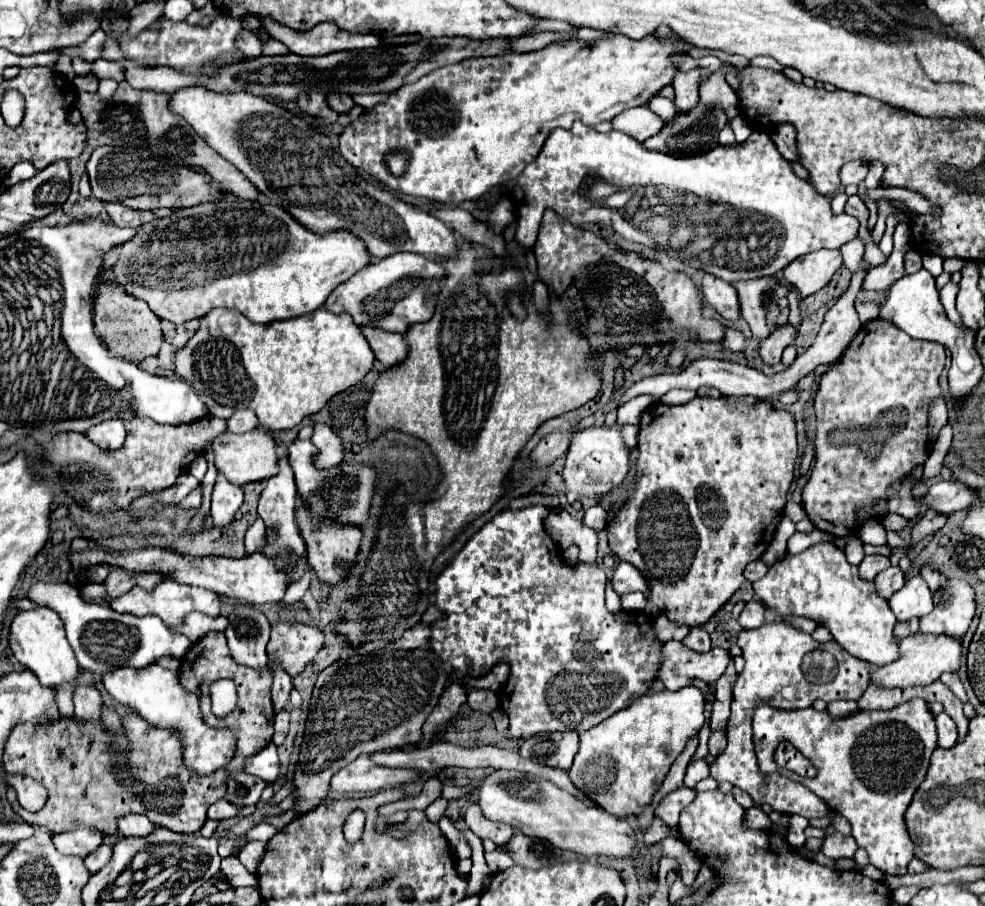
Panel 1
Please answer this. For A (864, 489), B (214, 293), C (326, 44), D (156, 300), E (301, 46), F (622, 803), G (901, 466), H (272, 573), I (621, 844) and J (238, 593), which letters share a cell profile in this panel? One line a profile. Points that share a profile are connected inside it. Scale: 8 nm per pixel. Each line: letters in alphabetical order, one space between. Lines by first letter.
A G
B D
C E
F
H J
I

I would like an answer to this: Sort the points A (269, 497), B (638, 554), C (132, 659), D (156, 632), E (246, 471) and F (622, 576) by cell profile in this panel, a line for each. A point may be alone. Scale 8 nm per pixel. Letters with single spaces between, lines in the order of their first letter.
A
B
C D
E
F

